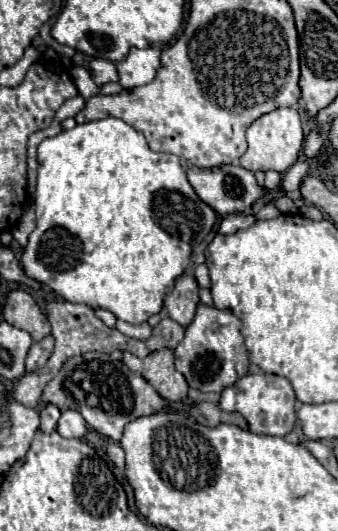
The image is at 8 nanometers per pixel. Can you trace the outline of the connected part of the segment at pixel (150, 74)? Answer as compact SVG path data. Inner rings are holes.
M132 48L130 54L122 62L116 64L116 70L120 76L118 82L126 90L144 86L154 80L158 66L160 66L160 50L158 48L146 48L146 50Z

